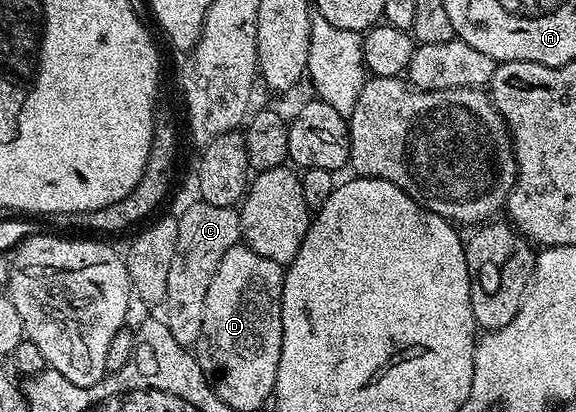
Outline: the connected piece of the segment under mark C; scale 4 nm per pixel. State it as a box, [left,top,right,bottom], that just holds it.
[164,201,242,347]

